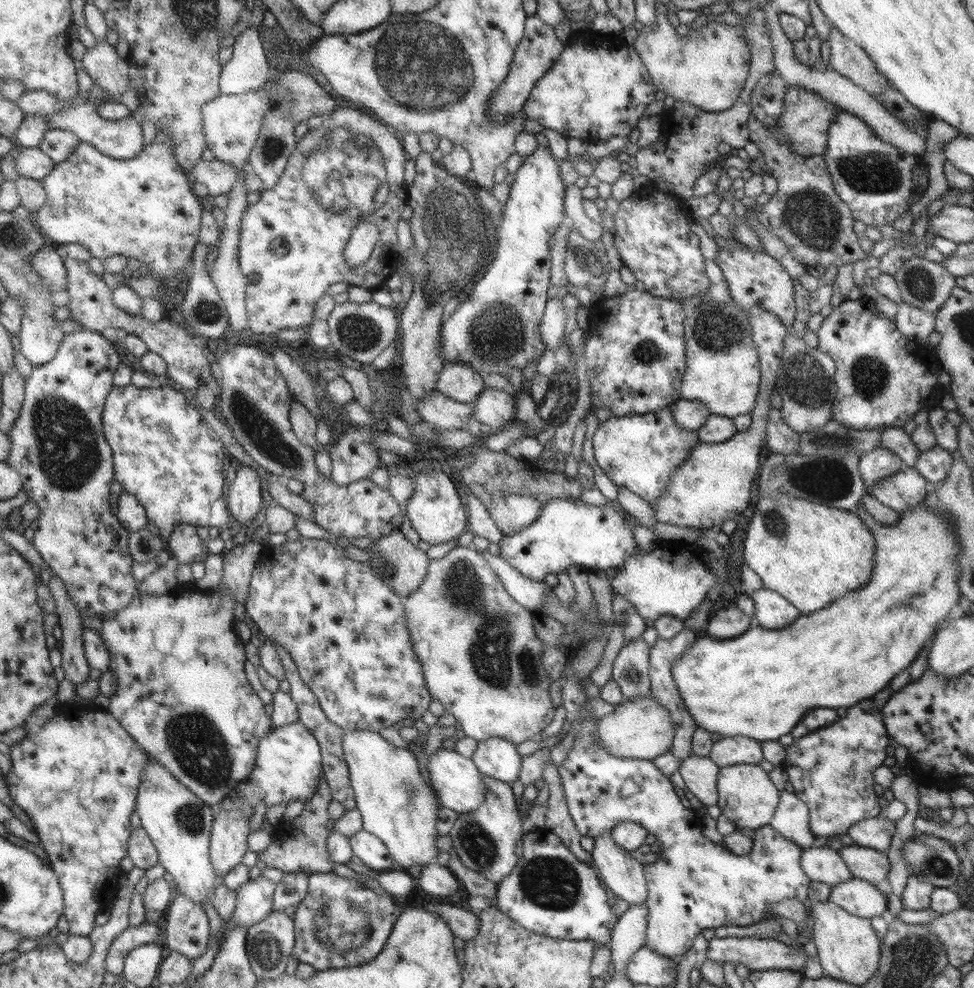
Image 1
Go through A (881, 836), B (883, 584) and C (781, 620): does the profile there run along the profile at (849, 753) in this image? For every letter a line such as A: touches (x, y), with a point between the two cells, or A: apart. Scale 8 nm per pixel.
A: touches (859, 820)
B: touches (858, 701)
C: apart

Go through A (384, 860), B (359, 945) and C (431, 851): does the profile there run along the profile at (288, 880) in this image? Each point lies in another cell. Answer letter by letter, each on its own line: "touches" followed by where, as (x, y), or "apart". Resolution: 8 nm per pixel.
A: apart
B: touches (305, 892)
C: apart

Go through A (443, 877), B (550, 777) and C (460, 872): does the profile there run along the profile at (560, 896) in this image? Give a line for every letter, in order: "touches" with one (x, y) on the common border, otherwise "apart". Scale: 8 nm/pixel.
A: apart
B: touches (566, 846)
C: touches (495, 894)

